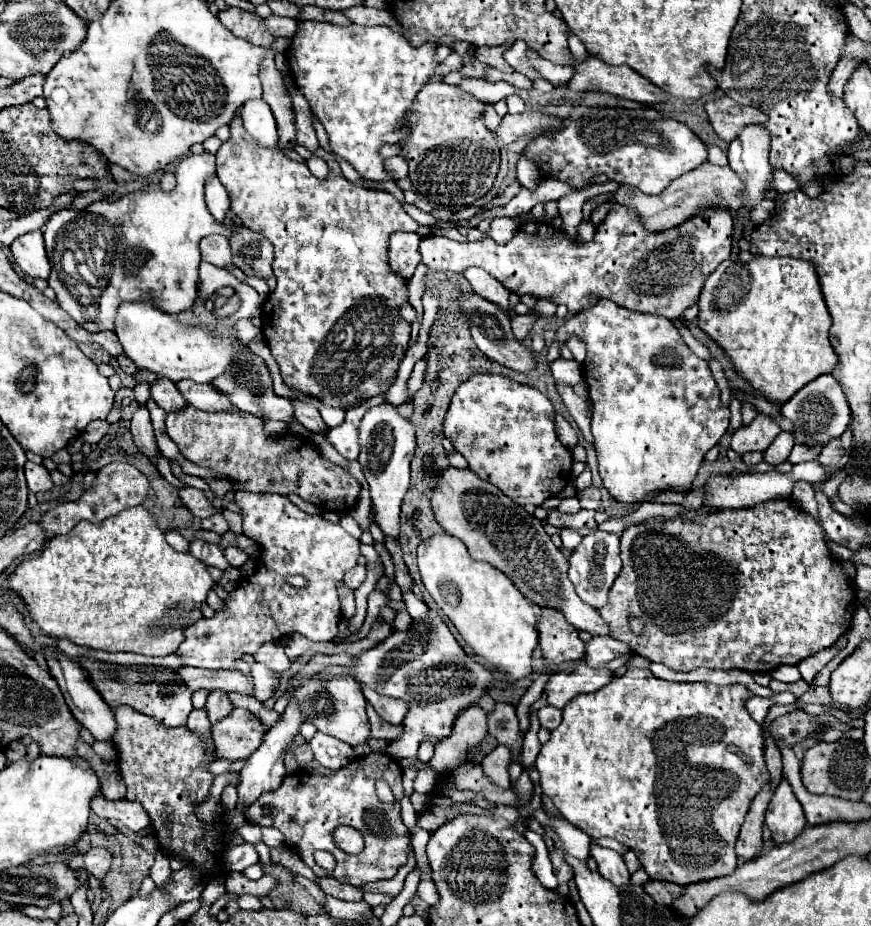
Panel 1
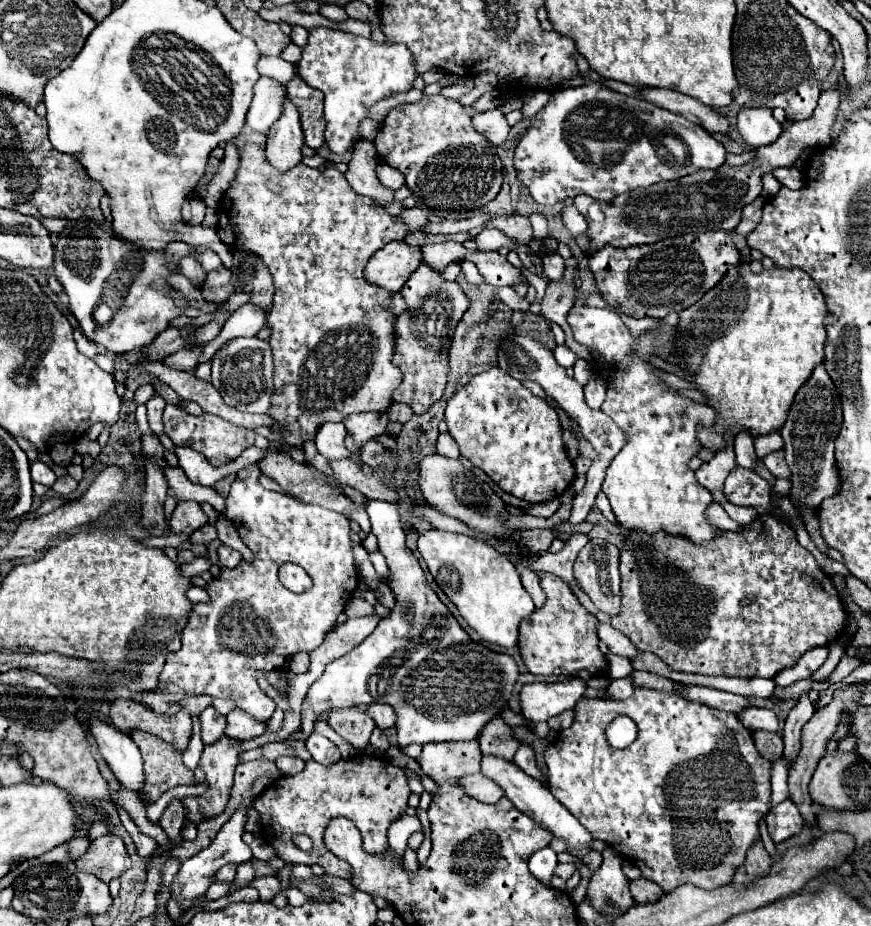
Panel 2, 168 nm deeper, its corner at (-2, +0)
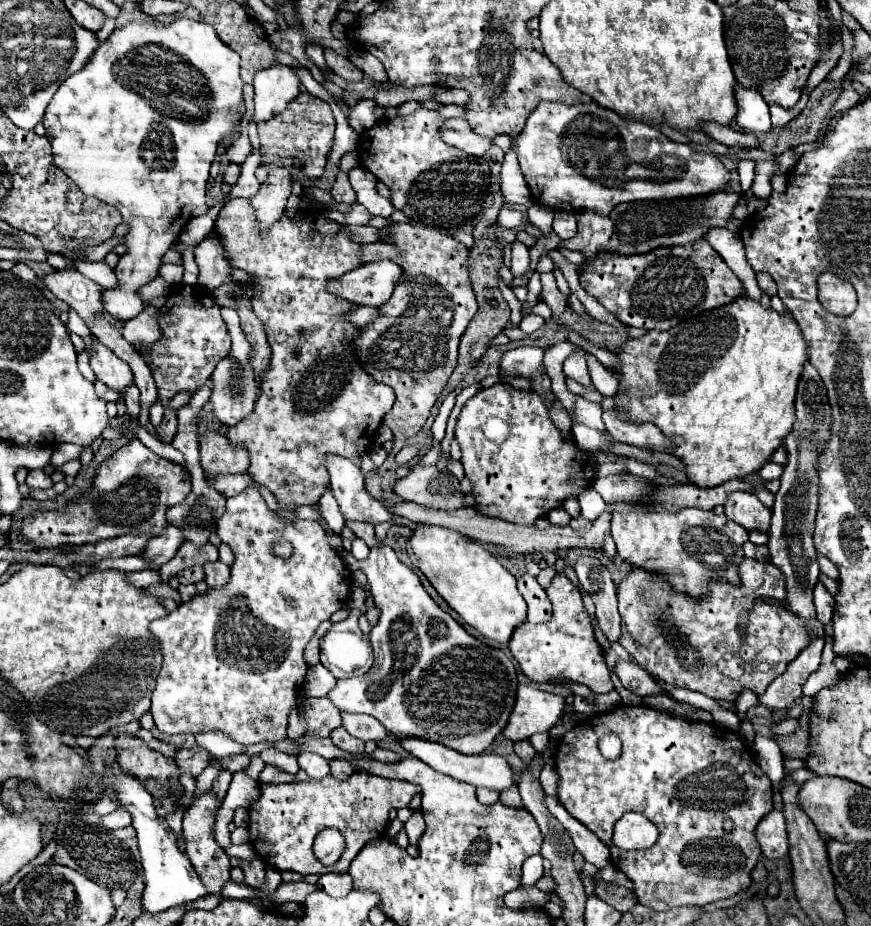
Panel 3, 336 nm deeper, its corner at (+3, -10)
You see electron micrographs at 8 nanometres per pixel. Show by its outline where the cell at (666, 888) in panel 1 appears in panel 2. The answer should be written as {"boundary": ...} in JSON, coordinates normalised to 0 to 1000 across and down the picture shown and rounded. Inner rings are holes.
{"boundary":[[[734,948],[734,950],[727,950],[722,955],[724,959],[724,965],[727,970],[734,974],[734,976],[745,976],[745,974],[754,974],[763,963],[757,955],[747,952],[747,950],[741,950],[741,948]]]}

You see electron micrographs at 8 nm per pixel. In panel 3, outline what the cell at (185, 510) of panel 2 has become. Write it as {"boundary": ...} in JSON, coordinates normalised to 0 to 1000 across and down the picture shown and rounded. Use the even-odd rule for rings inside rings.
{"boundary":[[[193,566],[191,575],[186,579],[175,581],[175,585],[170,585],[170,590],[165,592],[165,598],[161,598],[161,600],[175,609],[175,616],[181,616],[186,609],[191,609],[193,605],[200,603],[202,594],[209,585],[211,585],[211,581],[209,581],[207,570],[200,566]]]}

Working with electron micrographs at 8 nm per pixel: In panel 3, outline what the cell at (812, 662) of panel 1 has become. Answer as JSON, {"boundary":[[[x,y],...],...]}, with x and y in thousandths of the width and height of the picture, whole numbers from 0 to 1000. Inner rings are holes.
{"boundary":[[[904,775],[886,785],[886,789],[892,794],[906,794],[910,792],[916,785],[916,776]]]}

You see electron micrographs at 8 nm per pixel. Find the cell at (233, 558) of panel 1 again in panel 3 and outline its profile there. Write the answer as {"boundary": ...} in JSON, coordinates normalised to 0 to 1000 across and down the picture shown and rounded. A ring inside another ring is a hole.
{"boundary":[[[253,605],[248,607],[239,607],[232,611],[234,613],[234,626],[239,631],[239,635],[253,635],[253,633],[259,633],[262,631],[262,624],[264,624],[264,613],[259,609],[255,609]]]}

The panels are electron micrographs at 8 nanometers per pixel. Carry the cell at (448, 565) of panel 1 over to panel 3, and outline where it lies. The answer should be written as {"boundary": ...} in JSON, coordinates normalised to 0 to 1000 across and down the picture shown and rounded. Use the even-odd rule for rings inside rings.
{"boundary":[[[480,566],[466,585],[466,596],[514,654],[556,689],[583,695],[590,678],[604,672],[604,650],[592,635],[592,624],[551,585],[510,568]]]}

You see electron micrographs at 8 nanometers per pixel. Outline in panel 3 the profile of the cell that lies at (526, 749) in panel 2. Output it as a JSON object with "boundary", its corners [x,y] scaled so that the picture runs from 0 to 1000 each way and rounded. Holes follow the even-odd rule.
{"boundary":[[[627,862],[629,864],[629,875],[645,888],[645,892],[654,898],[661,918],[673,927],[673,931],[682,933],[684,937],[696,937],[700,933],[700,918],[693,914],[693,909],[677,898],[673,892],[668,892],[661,883],[652,879],[652,875],[638,864],[638,862]]]}

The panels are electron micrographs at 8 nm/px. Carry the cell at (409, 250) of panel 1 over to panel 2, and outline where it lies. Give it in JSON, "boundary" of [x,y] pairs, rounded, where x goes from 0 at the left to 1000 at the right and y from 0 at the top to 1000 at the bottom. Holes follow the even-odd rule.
{"boundary":[[[451,259],[426,276],[419,289],[419,300],[426,307],[458,315],[472,294],[483,287],[483,283],[486,279],[481,266],[470,266],[463,259]]]}

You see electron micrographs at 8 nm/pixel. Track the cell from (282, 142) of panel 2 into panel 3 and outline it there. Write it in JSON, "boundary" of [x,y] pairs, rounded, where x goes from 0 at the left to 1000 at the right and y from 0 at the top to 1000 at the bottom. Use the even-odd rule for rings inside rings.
{"boundary":[[[315,179],[310,184],[308,194],[299,201],[296,210],[287,214],[292,231],[294,231],[294,246],[299,251],[308,248],[328,227],[328,216],[335,210],[335,192],[333,181]]]}

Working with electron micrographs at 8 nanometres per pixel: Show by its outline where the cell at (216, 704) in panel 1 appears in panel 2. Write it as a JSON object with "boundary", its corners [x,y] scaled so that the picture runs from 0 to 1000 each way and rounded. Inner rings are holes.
{"boundary":[[[245,762],[231,769],[231,795],[235,803],[245,803],[247,799],[251,799],[258,790],[258,784],[261,784],[261,775],[254,773]]]}

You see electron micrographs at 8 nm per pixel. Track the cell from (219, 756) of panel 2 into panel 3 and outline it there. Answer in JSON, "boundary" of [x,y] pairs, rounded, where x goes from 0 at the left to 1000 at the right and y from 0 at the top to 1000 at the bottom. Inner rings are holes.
{"boundary":[[[237,855],[230,862],[225,862],[225,866],[211,877],[211,892],[209,892],[209,903],[214,909],[214,922],[220,929],[220,935],[225,940],[225,944],[230,944],[230,950],[234,952],[234,957],[239,957],[239,965],[253,965],[253,957],[257,957],[257,952],[264,950],[264,927],[259,924],[259,920],[248,911],[246,903],[243,903],[243,892],[246,892],[246,879],[253,873],[246,855]]]}

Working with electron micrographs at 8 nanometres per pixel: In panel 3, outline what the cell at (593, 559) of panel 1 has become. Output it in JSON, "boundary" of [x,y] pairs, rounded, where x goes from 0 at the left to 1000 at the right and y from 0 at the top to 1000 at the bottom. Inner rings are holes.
{"boundary":[[[682,600],[664,603],[659,611],[666,631],[680,644],[684,652],[684,665],[689,680],[698,689],[698,693],[707,693],[712,689],[712,663],[707,657],[707,633],[700,624],[698,613]]]}

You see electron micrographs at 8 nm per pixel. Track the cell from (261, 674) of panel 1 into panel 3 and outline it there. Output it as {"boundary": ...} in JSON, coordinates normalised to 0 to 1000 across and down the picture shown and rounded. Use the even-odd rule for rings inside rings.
{"boundary":[[[293,814],[288,817],[287,826],[281,832],[281,834],[292,842],[296,842],[299,834],[304,828],[303,823],[299,819],[297,814]]]}

